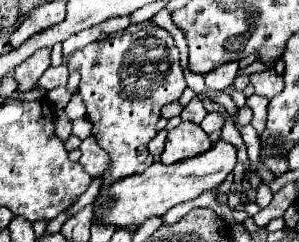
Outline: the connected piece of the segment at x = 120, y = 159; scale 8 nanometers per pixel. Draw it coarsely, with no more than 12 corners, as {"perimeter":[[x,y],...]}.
{"perimeter":[[153,21],[69,57],[103,185],[153,163],[161,107],[187,87]]}

